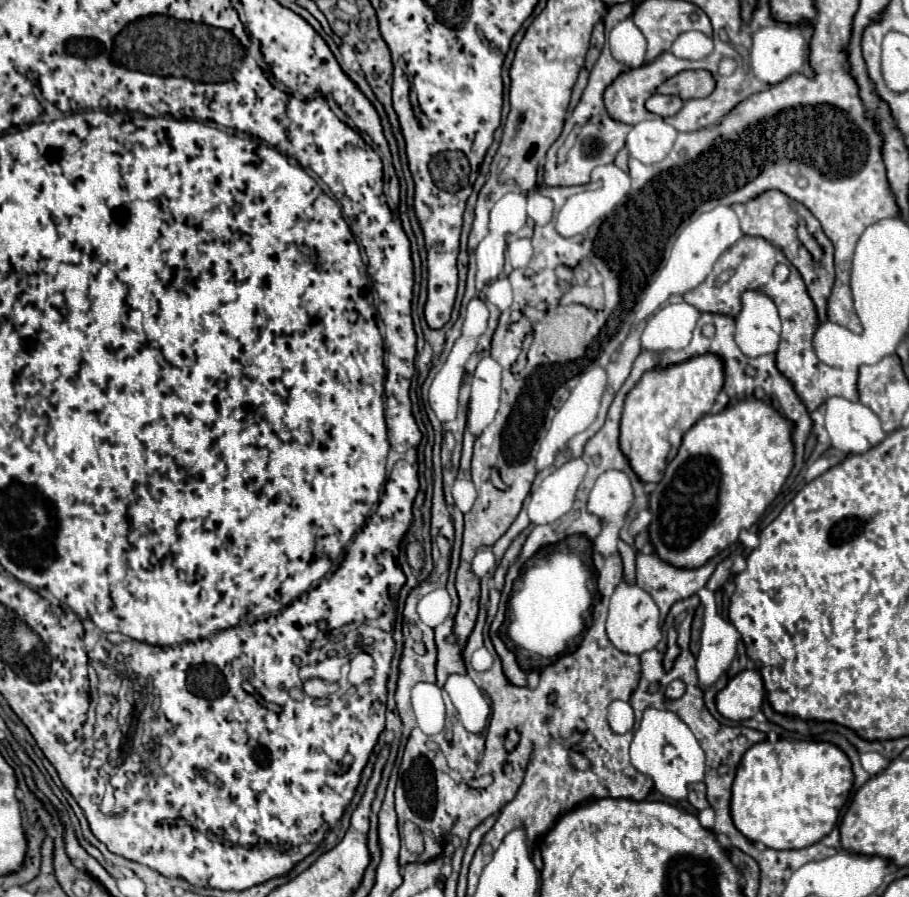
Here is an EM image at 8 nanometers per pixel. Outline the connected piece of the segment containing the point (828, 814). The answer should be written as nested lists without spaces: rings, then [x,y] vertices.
[[[759,742],[751,746],[733,780],[731,818],[749,840],[773,850],[795,850],[819,842],[835,826],[853,786],[849,758],[827,742]]]

